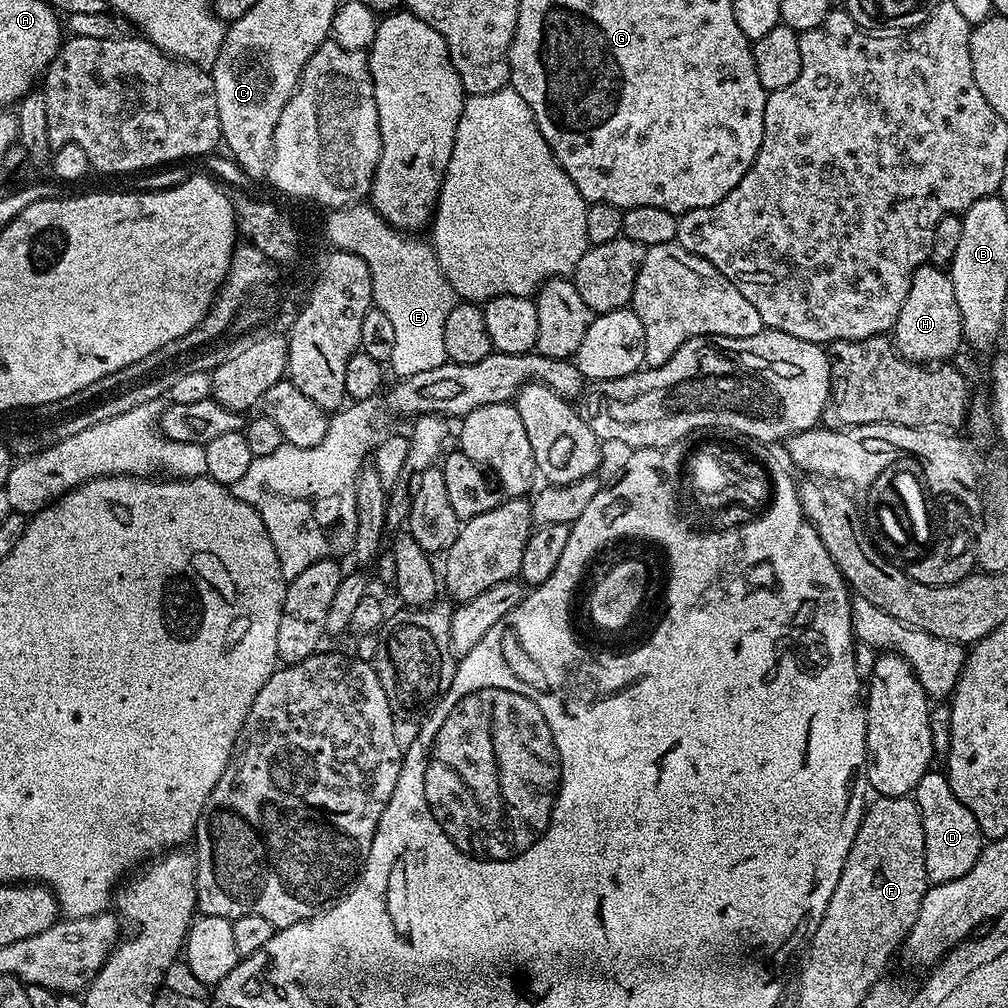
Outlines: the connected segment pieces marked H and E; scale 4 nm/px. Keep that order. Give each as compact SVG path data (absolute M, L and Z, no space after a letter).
M927 263L914 273L906 302L902 302L902 314L898 314L896 319L894 343L901 356L925 366L951 361L960 344L965 343L958 298L954 298L952 277L945 269Z
M367 203L340 210L340 249L358 254L372 275L372 303L394 325L394 354L390 368L403 378L434 370L448 360L442 329L458 302L456 291L442 274L436 253L427 239L409 238L393 228Z

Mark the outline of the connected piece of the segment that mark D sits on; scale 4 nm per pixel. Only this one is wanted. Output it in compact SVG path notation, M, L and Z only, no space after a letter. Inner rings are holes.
M929 770L918 782L914 799L922 818L926 874L932 884L941 884L954 882L954 878L962 878L962 874L972 869L986 841L980 834L978 822L974 822L974 814L970 814L970 810L958 802L954 790L950 790L947 775L943 771L936 771Z

